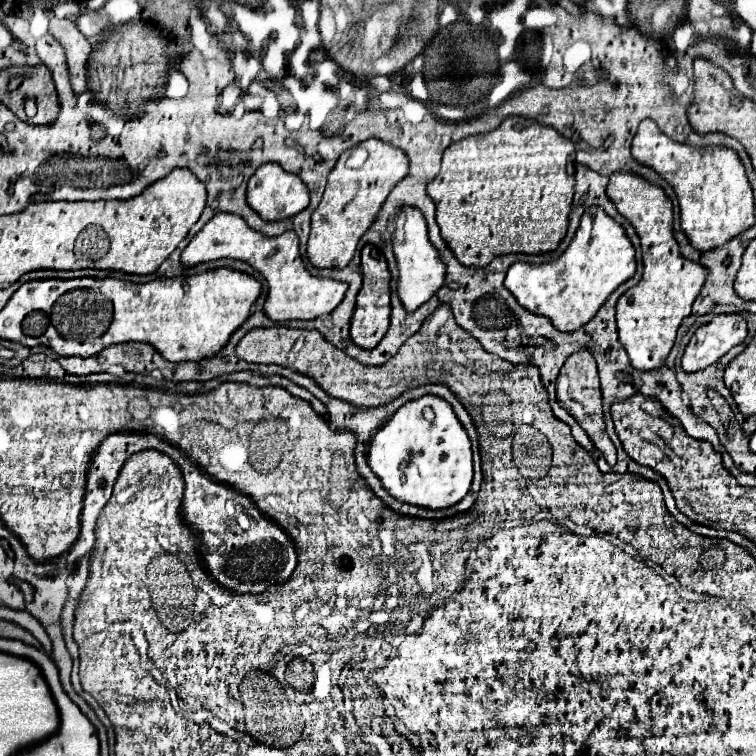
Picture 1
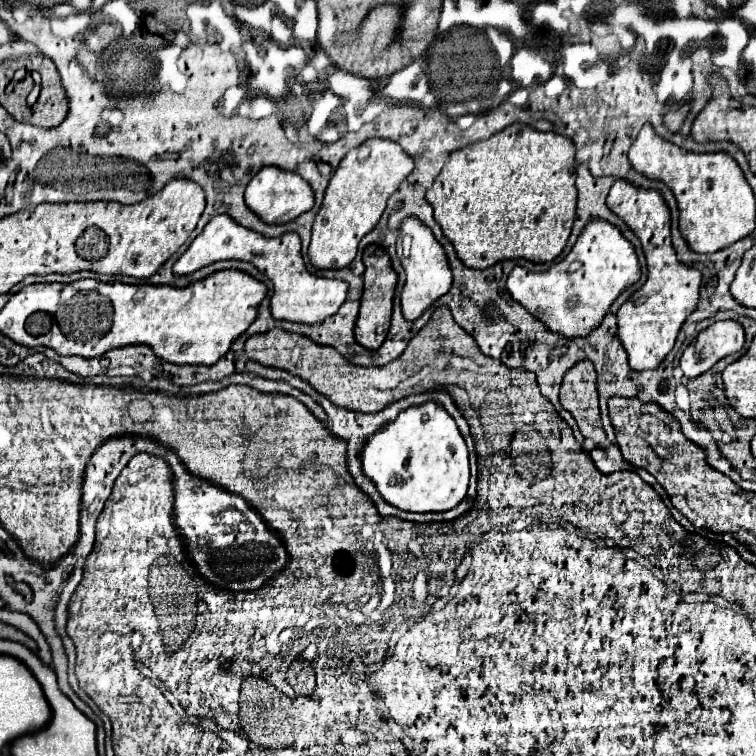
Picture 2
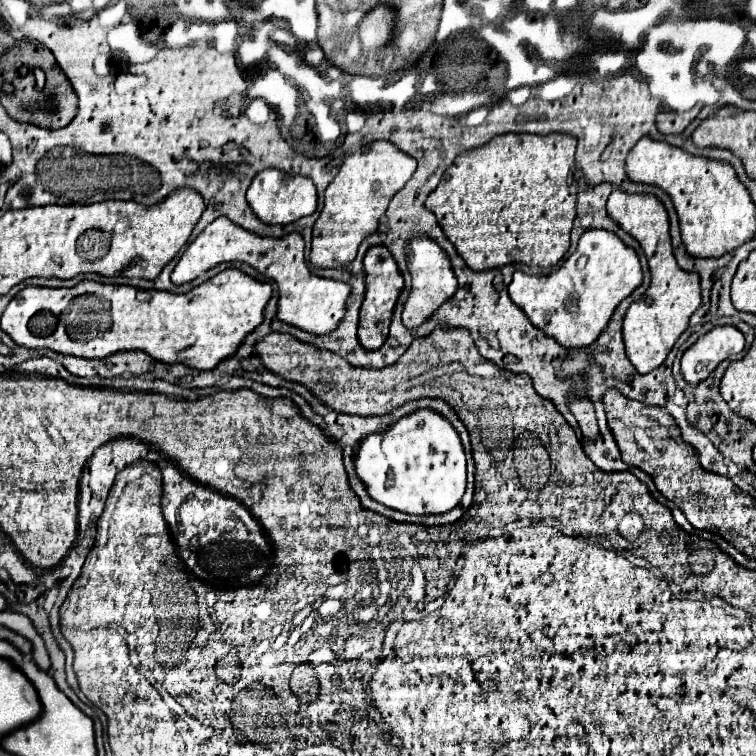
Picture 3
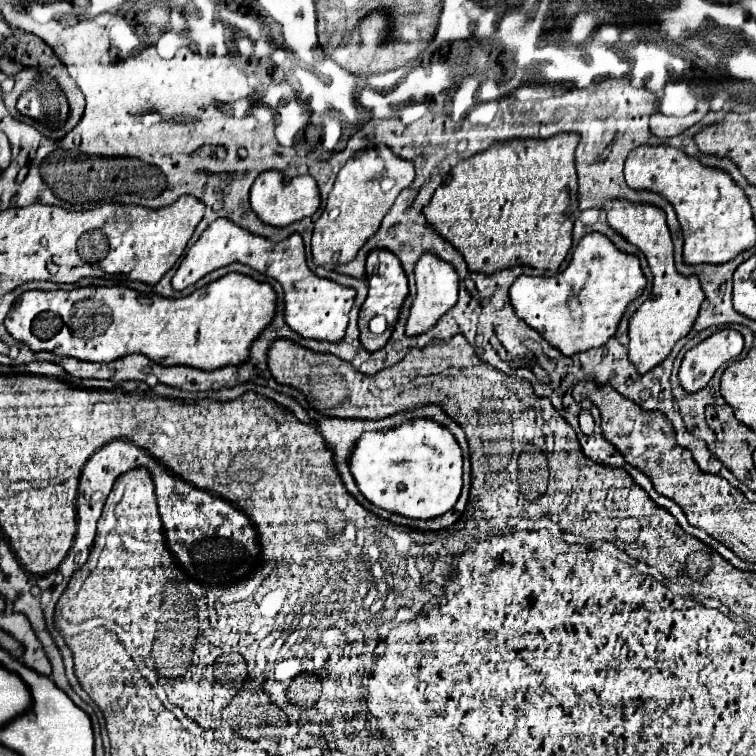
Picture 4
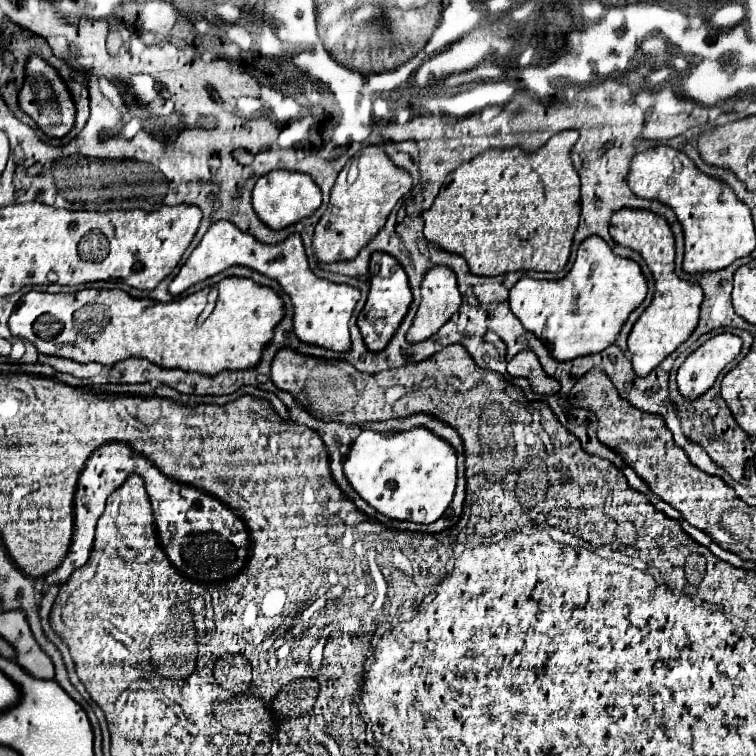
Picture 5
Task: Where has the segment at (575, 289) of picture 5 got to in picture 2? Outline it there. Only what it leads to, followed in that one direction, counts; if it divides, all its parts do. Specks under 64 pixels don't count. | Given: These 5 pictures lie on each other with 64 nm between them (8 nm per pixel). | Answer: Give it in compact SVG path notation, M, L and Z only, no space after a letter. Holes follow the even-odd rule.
M594 218L584 226L566 258L542 272L514 266L506 288L518 304L540 318L552 332L558 332L564 338L578 338L596 328L616 296L630 284L638 282L638 278L640 264L634 246L622 236L618 226Z

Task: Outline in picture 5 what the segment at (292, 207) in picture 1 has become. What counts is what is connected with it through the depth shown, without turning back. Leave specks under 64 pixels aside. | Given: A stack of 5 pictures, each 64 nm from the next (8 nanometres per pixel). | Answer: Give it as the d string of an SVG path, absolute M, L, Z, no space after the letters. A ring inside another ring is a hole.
M272 170L258 178L254 190L252 190L252 206L258 218L270 226L272 230L282 230L290 224L300 222L306 216L312 216L322 204L320 188L308 174L300 172L288 172L288 170Z

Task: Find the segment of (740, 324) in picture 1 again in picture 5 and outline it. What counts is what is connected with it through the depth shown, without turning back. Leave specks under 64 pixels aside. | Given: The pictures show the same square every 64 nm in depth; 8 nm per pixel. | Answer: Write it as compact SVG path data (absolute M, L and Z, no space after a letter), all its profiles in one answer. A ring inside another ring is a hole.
M716 334L700 348L696 348L678 370L678 390L688 400L704 394L720 374L742 350L742 338L736 334Z

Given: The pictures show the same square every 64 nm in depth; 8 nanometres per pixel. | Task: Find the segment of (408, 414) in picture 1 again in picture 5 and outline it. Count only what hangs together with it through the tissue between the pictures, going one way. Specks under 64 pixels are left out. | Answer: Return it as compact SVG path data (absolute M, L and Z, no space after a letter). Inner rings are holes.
M424 426L390 436L364 430L344 460L344 474L352 488L378 512L394 520L430 524L446 512L454 498L458 478L456 450L448 440Z

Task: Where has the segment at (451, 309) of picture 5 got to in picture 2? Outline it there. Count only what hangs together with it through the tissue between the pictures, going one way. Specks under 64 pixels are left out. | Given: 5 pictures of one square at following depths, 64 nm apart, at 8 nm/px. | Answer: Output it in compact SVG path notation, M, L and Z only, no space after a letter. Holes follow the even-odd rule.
M408 216L402 222L402 232L408 234L412 238L412 246L410 246L410 254L404 256L402 254L402 246L396 246L398 258L402 262L402 268L406 272L406 282L402 288L402 314L406 316L406 320L416 320L416 316L420 316L420 312L424 312L436 298L440 298L442 294L446 294L450 290L452 284L452 272L444 254L444 248L434 240L432 232L422 224L420 218L416 216Z

